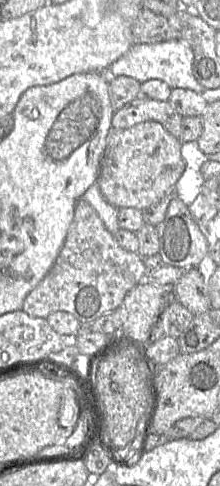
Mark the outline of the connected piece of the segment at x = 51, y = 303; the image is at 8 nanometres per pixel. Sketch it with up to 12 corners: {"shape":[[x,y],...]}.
{"shape":[[81,198],[53,267],[22,311],[81,324],[115,311],[142,282]]}

